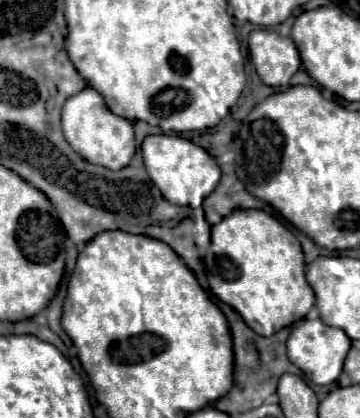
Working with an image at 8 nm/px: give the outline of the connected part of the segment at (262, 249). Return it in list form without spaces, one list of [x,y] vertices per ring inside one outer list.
[[[236,209],[211,229],[210,251],[218,259],[218,273],[210,277],[212,293],[234,307],[246,325],[262,337],[300,321],[314,305],[314,293],[304,277],[300,241],[278,219],[260,209]]]

